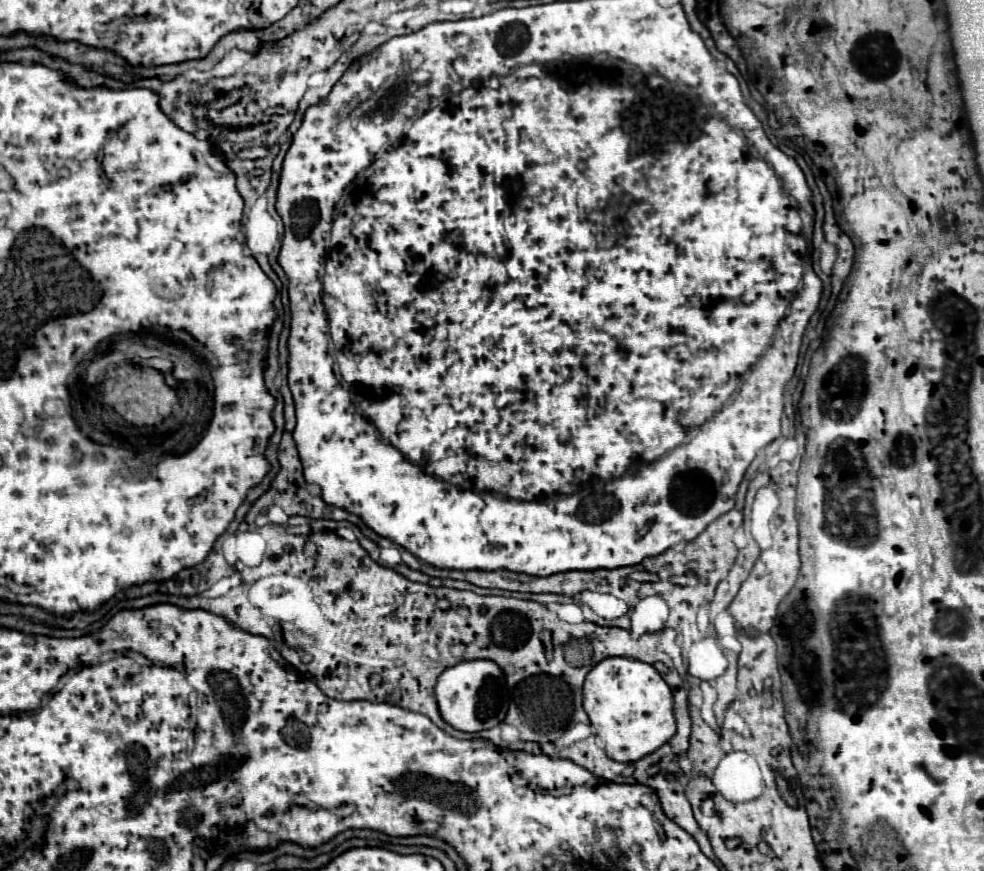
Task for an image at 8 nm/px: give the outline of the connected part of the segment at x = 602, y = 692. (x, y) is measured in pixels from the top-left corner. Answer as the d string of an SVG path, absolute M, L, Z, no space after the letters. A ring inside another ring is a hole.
M608 657L600 661L584 681L584 711L588 713L594 733L604 739L605 752L609 758L621 763L632 763L642 759L648 753L654 753L658 747L668 743L676 733L676 719L674 719L674 701L672 691L660 673L638 659L630 657Z

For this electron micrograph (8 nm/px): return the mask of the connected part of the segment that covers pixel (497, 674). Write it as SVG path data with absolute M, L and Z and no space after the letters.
M474 659L460 661L454 667L448 667L436 683L436 701L440 707L440 715L446 723L450 723L458 731L484 731L500 725L508 713L506 699L506 677L504 671L490 659Z

